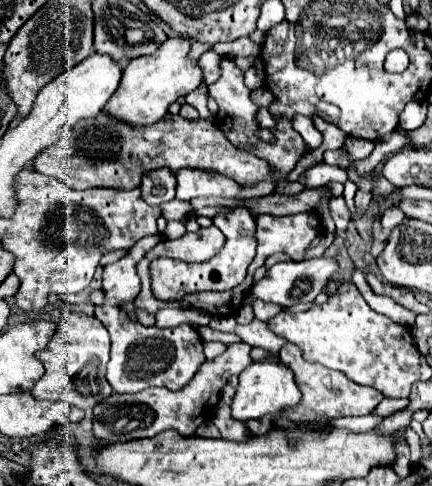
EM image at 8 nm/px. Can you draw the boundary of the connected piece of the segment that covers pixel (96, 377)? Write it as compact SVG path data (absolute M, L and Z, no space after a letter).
M74 310L70 312L72 318L62 318L54 338L36 354L46 372L30 392L38 400L60 400L82 410L92 410L96 404L100 404L100 400L104 400L104 396L112 394L112 386L104 378L110 354L110 336L98 318L84 316Z

